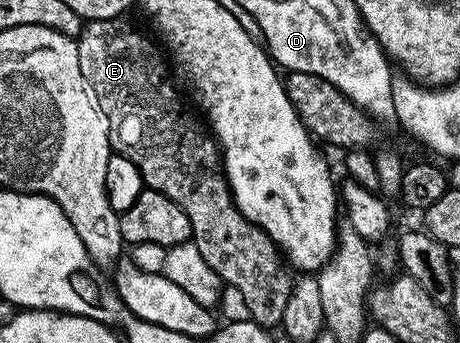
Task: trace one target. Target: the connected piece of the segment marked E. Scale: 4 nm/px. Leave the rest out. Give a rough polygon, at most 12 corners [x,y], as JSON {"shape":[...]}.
{"shape":[[120,16],[88,21],[81,72],[112,151],[189,216],[246,317],[278,327],[292,275],[237,208],[210,129]]}

